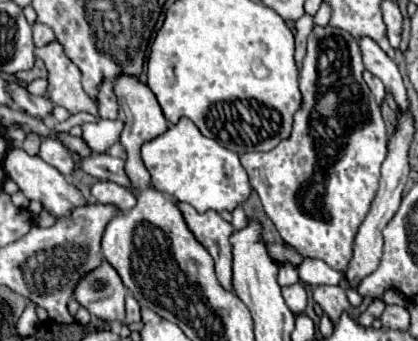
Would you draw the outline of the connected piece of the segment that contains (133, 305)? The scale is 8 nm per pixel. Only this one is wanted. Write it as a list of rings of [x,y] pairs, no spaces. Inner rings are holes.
[[[132,294],[126,296],[126,318],[122,324],[132,324],[132,322],[140,322],[140,306],[136,302],[136,298]]]

